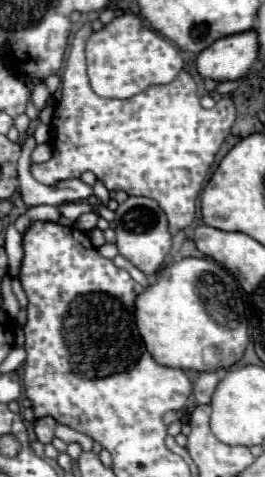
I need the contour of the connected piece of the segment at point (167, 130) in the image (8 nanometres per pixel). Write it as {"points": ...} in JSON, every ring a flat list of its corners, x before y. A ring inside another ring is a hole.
{"points":[[84,24,70,44,72,48,62,76,62,98,56,104,56,112,52,116,52,146,56,154,48,162,32,164,32,176,42,184,56,184,58,180,78,178,82,172,92,172,100,182,104,182,110,192,124,190,128,196,154,198,168,216,170,232,176,234,194,222,198,192,210,166,214,164,220,144,230,134,230,128,236,120,236,106,230,96,222,96,212,110,202,108,196,94,196,84,186,70,182,70,170,84,150,86,146,92,136,94,128,100,100,98,90,88,86,76,84,46,90,34,92,26]]}

